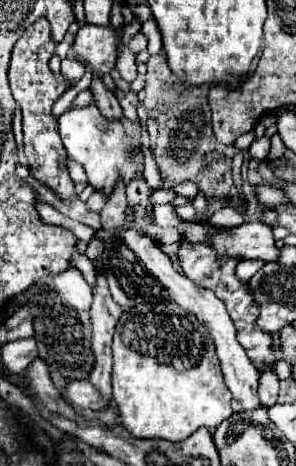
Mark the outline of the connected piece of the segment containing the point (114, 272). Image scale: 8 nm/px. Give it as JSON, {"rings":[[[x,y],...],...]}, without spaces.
{"rings":[[[133,230],[121,232],[119,236],[113,236],[111,242],[107,242],[107,248],[103,252],[103,262],[107,270],[107,282],[109,282],[111,296],[119,302],[119,306],[135,306],[139,302],[159,302],[161,300],[161,302],[175,302],[177,306],[193,312],[197,320],[203,322],[211,332],[211,338],[215,342],[215,348],[217,348],[217,354],[223,366],[225,384],[233,395],[232,409],[235,412],[243,412],[243,410],[255,410],[261,406],[259,394],[257,394],[261,374],[259,370],[255,370],[255,366],[251,366],[251,360],[247,358],[243,346],[235,338],[235,326],[223,302],[215,298],[211,290],[195,286],[185,274],[179,274],[171,266],[169,256],[163,254],[151,238],[139,232],[133,232]]]}

